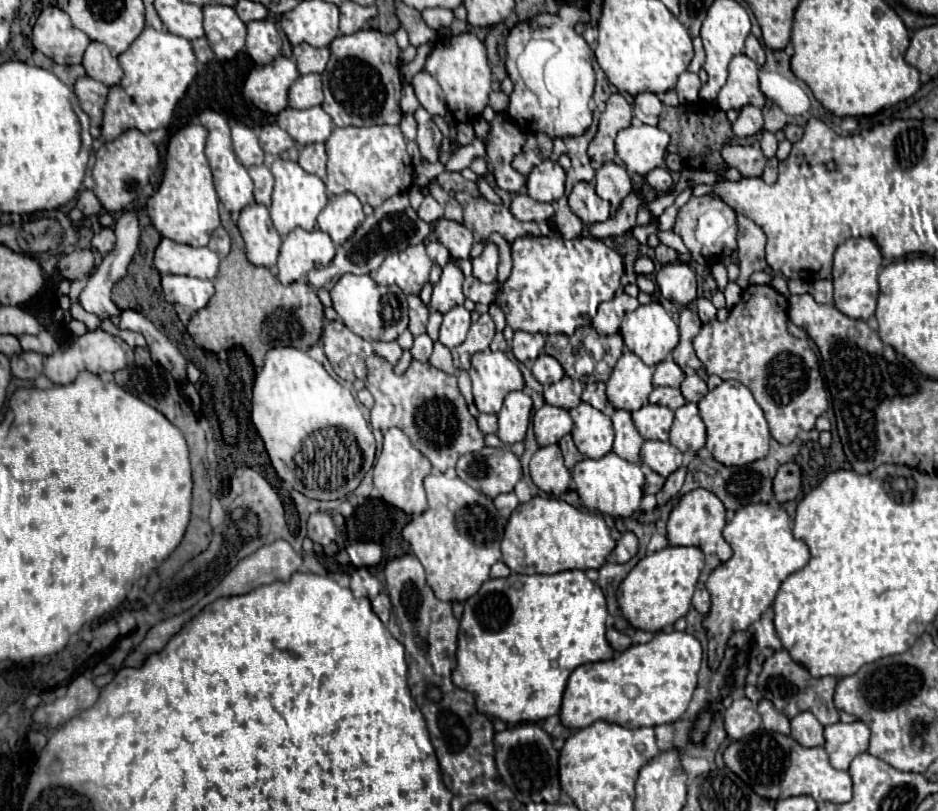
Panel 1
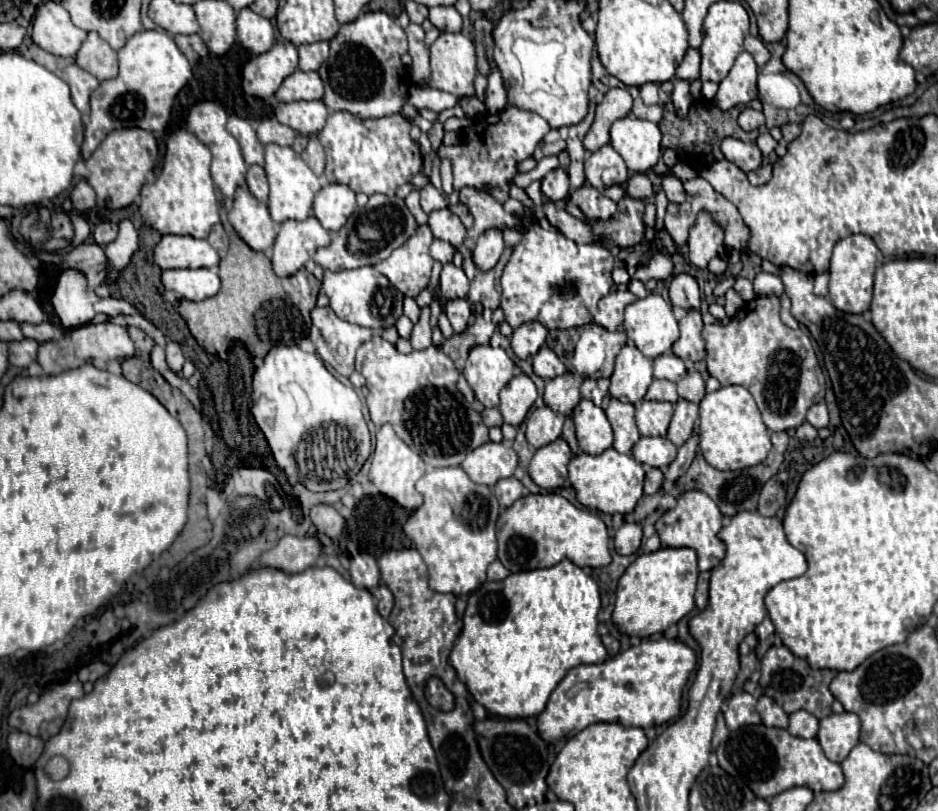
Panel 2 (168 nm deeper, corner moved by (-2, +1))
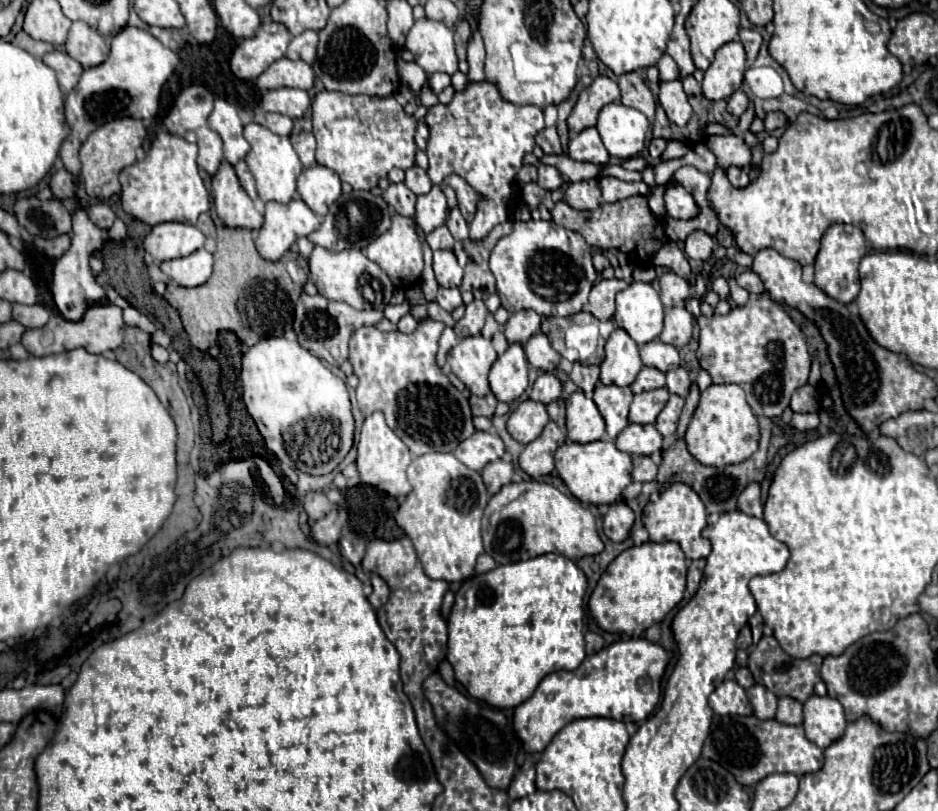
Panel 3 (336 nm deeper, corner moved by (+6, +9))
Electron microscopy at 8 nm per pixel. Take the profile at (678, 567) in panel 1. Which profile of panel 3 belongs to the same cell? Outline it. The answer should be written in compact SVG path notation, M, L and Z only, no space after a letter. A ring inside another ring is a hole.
M646 542L620 552L600 576L590 600L588 610L596 624L614 634L640 638L642 632L658 624L680 600L686 590L686 558L676 542Z

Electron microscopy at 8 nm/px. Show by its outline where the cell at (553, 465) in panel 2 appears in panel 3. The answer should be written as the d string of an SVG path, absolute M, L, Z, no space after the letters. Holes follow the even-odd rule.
M548 422L544 432L526 444L524 452L520 454L520 468L530 474L532 478L546 476L554 470L554 452L558 446L562 446L566 440L566 434L556 426L556 422Z

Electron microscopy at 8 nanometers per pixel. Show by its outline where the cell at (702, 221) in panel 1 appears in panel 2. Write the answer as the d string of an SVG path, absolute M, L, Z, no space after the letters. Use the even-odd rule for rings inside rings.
M700 212L696 216L694 226L690 228L688 248L690 248L690 254L688 254L690 262L698 268L706 268L710 258L714 256L720 256L720 258L728 256L728 250L724 246L724 230L712 218L712 214Z

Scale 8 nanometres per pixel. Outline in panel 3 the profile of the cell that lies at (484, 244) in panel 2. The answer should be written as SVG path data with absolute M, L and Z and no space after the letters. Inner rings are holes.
M470 82L462 92L454 92L450 104L436 104L428 108L424 122L430 130L426 154L430 160L428 176L434 184L440 182L438 172L458 174L478 194L480 206L470 222L470 238L482 240L488 232L508 220L514 196L520 196L514 184L516 170L534 148L534 136L544 128L544 114L538 106L516 106L498 94L498 88L488 82Z

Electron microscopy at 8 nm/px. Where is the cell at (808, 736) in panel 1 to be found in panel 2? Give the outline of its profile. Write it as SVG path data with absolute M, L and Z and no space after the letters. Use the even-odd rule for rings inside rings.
M798 710L794 714L790 714L790 726L788 732L792 736L800 736L800 738L816 738L818 734L818 720L808 714L806 710Z

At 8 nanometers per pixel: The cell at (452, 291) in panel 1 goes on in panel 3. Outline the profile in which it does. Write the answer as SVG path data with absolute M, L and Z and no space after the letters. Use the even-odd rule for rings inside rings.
M434 250L434 272L438 284L444 288L460 286L462 282L462 268L452 250Z

